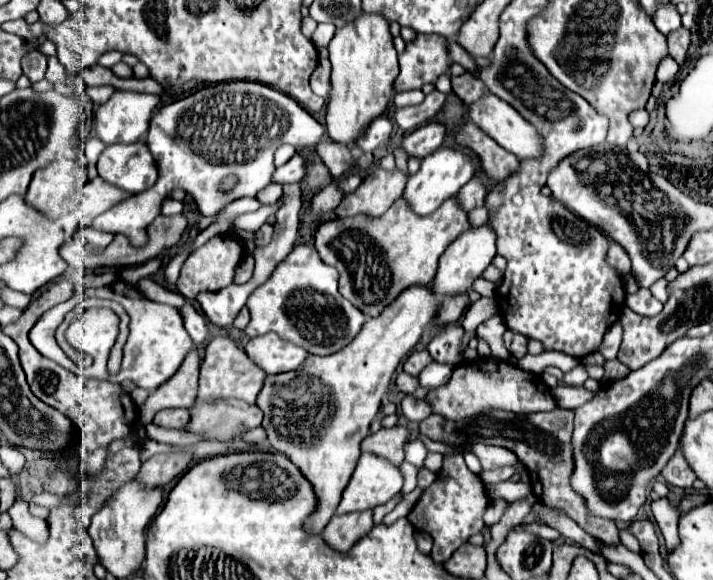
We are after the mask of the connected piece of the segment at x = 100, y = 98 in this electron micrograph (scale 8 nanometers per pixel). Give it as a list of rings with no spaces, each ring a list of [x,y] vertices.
[[[101,85],[101,87],[87,87],[87,93],[89,93],[89,97],[93,99],[93,103],[97,103],[97,105],[101,105],[101,103],[105,103],[109,97],[111,97],[111,93],[115,91],[115,87],[111,87],[111,85]]]

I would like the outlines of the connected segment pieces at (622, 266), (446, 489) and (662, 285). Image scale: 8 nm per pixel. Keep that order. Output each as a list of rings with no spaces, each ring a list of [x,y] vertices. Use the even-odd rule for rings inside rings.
[[[611,241],[611,249],[609,249],[609,257],[607,261],[619,269],[621,275],[627,275],[631,271],[631,261],[629,261],[629,255],[625,253],[625,249],[621,249],[621,245],[617,245],[615,241]]]
[[[461,453],[445,455],[443,467],[437,475],[439,475],[439,479],[423,491],[423,495],[419,497],[419,501],[415,503],[415,507],[411,509],[407,519],[411,521],[411,525],[417,531],[425,531],[433,537],[431,557],[437,563],[445,563],[461,543],[465,543],[471,535],[475,535],[483,529],[483,525],[485,525],[483,513],[489,505],[489,497],[487,497],[485,485],[479,479],[479,475],[475,475],[467,469]]]
[[[661,277],[659,281],[655,281],[649,287],[649,291],[653,293],[653,297],[657,297],[661,303],[665,303],[667,301],[667,281],[665,281],[665,277]]]

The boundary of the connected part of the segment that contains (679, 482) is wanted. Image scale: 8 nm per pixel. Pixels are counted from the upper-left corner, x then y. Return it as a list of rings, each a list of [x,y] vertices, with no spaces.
[[[677,449],[677,453],[669,459],[669,463],[661,471],[661,475],[665,477],[667,483],[671,483],[675,487],[683,487],[683,489],[689,489],[693,485],[693,481],[697,479],[693,469],[685,461],[685,455],[683,455],[681,449]]]

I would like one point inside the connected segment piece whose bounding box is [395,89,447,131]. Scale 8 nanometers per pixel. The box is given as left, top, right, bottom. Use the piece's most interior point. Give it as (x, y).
(409, 118)

